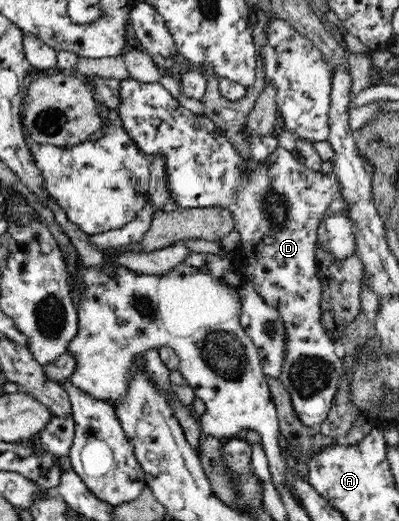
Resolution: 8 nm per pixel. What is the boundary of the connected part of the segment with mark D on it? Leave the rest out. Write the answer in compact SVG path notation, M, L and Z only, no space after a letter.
M122 78L119 82L119 105L116 106L114 110L115 119L121 121L123 129L132 137L132 140L136 143L136 146L151 159L152 156L156 154L162 154L164 157L165 167L166 167L166 178L168 181L168 188L173 198L180 209L189 208L208 208L213 206L218 206L230 210L232 217L234 217L234 226L240 232L240 238L242 239L242 245L244 252L240 252L242 256L242 262L244 266L252 266L252 268L240 268L237 273L242 277L242 281L245 284L252 286L261 298L268 302L268 305L272 305L274 308L278 309L278 313L281 314L281 318L284 320L284 325L286 328L287 339L286 339L286 356L284 356L284 362L282 364L281 375L279 376L280 381L282 381L283 386L288 390L291 395L293 409L295 410L296 416L299 421L306 426L312 427L313 425L318 425L326 420L327 414L330 408L332 408L332 402L336 398L336 392L338 392L338 384L344 374L343 359L340 359L336 352L334 351L335 339L330 338L330 335L326 333L324 327L322 327L322 318L320 317L320 302L322 302L322 282L320 281L320 276L318 275L318 268L316 267L316 259L314 259L315 254L315 244L318 241L318 226L323 220L323 214L328 208L328 205L334 200L335 196L339 194L339 182L336 175L331 173L322 173L322 171L313 171L307 169L304 164L297 161L297 158L292 153L283 147L278 146L272 156L264 162L257 162L255 158L250 156L250 158L243 158L241 154L234 148L234 145L229 141L229 134L224 130L221 130L215 125L215 122L208 118L204 114L194 114L192 111L182 107L176 99L174 99L168 90L162 87L161 83L144 83L138 82L138 80L130 78Z

